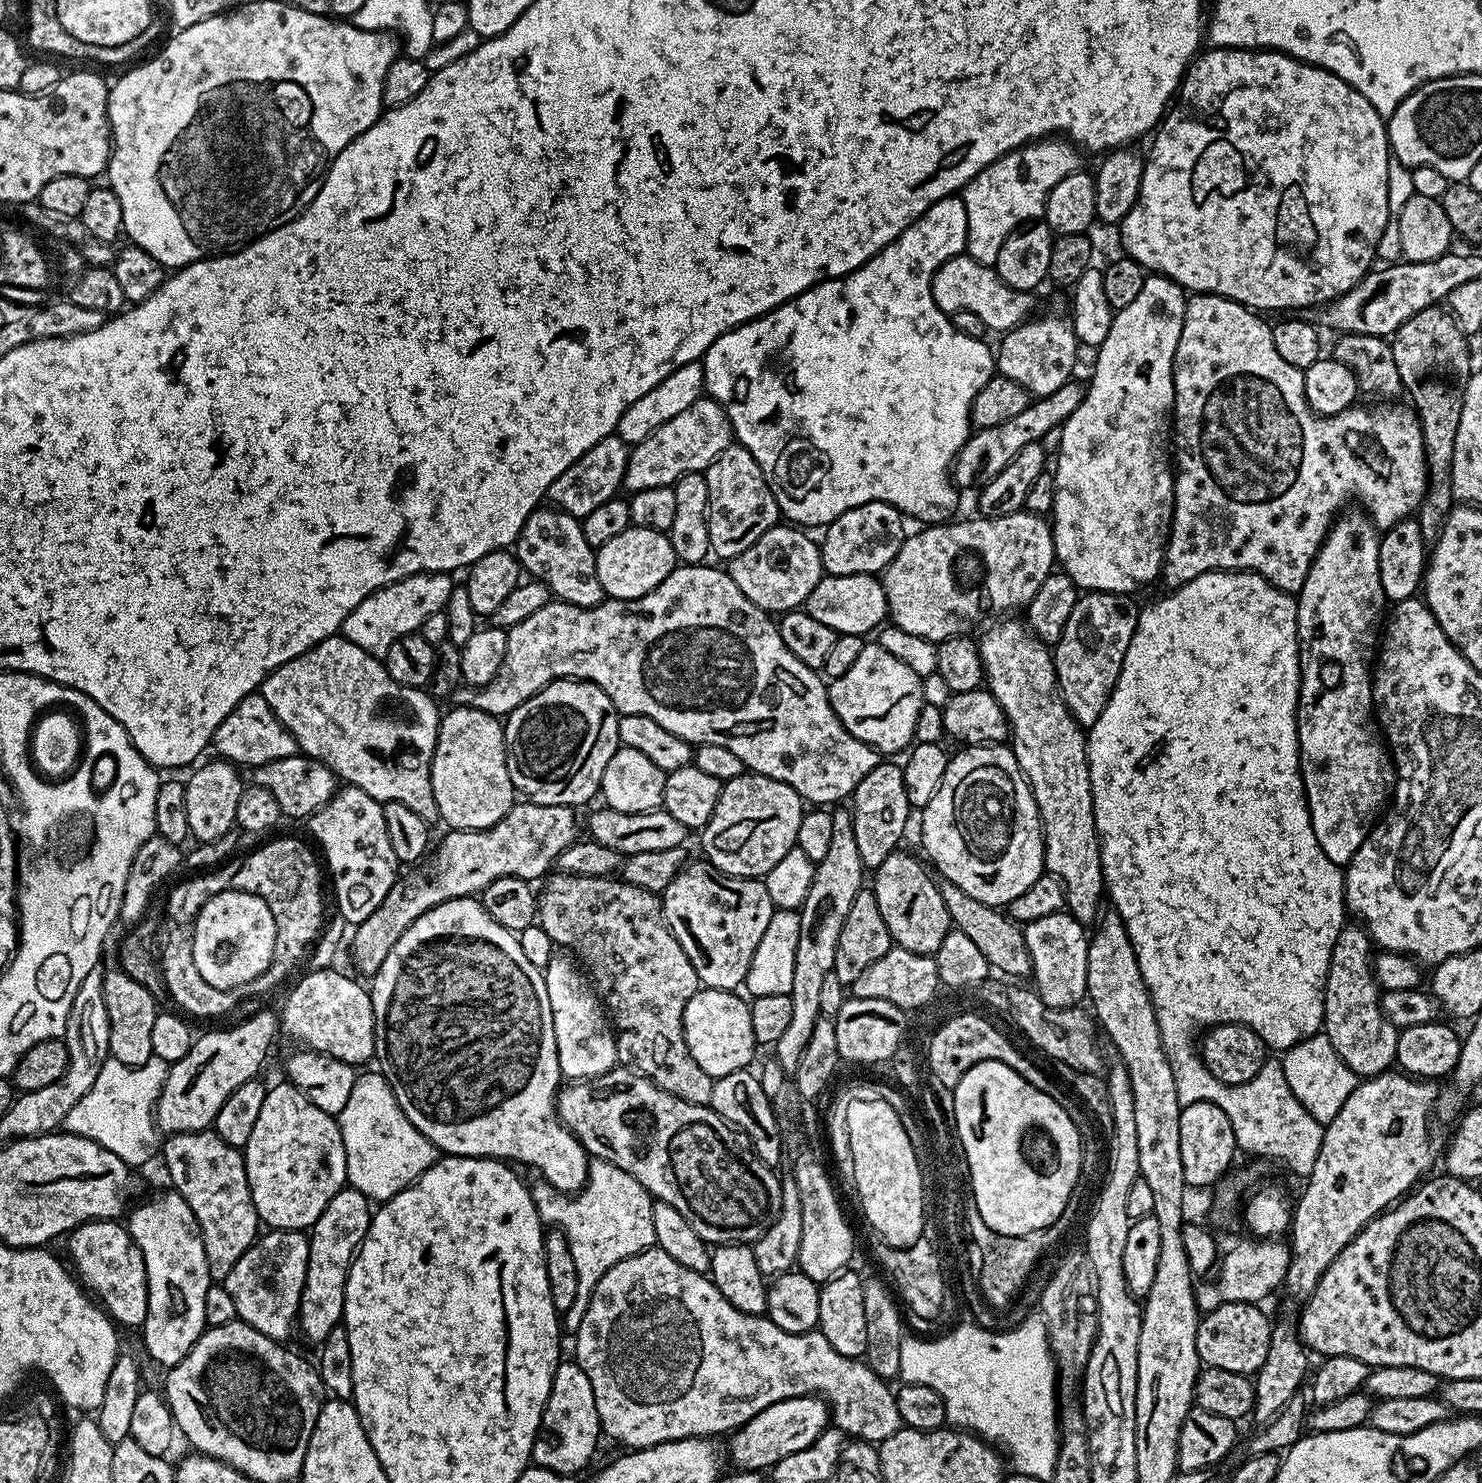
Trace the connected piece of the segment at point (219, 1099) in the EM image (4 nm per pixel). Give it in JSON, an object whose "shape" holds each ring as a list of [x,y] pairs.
{"shape":[[[256,1012],[249,1020],[228,1028],[225,1032],[197,1035],[192,1041],[190,1054],[171,1065],[168,1077],[156,1103],[154,1119],[161,1133],[203,1132],[216,1122],[222,1102],[242,1086],[242,1082],[255,1080],[261,1075],[260,1067],[281,1031],[277,1013]]]}

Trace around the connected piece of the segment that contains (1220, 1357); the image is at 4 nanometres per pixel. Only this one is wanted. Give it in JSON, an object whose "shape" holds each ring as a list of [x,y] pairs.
{"shape":[[[1230,1302],[1218,1306],[1212,1312],[1203,1313],[1196,1331],[1196,1345],[1198,1346],[1198,1358],[1201,1365],[1206,1368],[1230,1370],[1234,1374],[1242,1374],[1247,1377],[1259,1372],[1262,1362],[1266,1362],[1266,1353],[1270,1350],[1270,1338],[1274,1327],[1273,1321],[1268,1321],[1268,1316],[1262,1309],[1260,1304]]]}

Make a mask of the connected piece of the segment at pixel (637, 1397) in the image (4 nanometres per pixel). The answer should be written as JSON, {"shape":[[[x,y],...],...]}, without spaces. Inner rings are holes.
{"shape":[[[655,1246],[610,1266],[610,1270],[606,1270],[606,1274],[598,1278],[598,1286],[594,1286],[592,1297],[586,1306],[586,1314],[574,1333],[574,1340],[576,1340],[574,1362],[586,1374],[586,1378],[590,1378],[590,1387],[594,1389],[594,1402],[598,1406],[600,1431],[607,1439],[609,1436],[610,1439],[625,1444],[623,1447],[628,1450],[653,1448],[675,1440],[716,1438],[719,1432],[728,1434],[742,1427],[750,1418],[766,1410],[766,1406],[774,1406],[774,1402],[817,1394],[823,1397],[830,1409],[831,1423],[839,1428],[845,1437],[879,1442],[890,1438],[890,1434],[894,1434],[902,1427],[895,1391],[879,1376],[876,1376],[874,1370],[870,1370],[863,1359],[838,1354],[838,1350],[834,1350],[834,1346],[830,1346],[830,1342],[826,1342],[826,1338],[818,1330],[790,1334],[782,1330],[782,1326],[774,1326],[774,1322],[768,1319],[767,1315],[751,1316],[730,1306],[730,1302],[722,1298],[722,1294],[712,1285],[711,1279],[705,1273],[695,1272],[674,1262],[674,1258],[666,1254],[666,1250]]]}

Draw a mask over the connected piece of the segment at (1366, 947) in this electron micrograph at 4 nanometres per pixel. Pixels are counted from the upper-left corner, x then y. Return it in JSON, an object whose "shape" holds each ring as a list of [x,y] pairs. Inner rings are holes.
{"shape":[[[1345,926],[1334,942],[1330,970],[1324,991],[1324,1026],[1322,1033],[1330,1040],[1346,1064],[1359,1078],[1380,1076],[1396,1064],[1396,1047],[1400,1033],[1386,1018],[1380,1005],[1382,989],[1374,971],[1372,937],[1363,927]]]}

